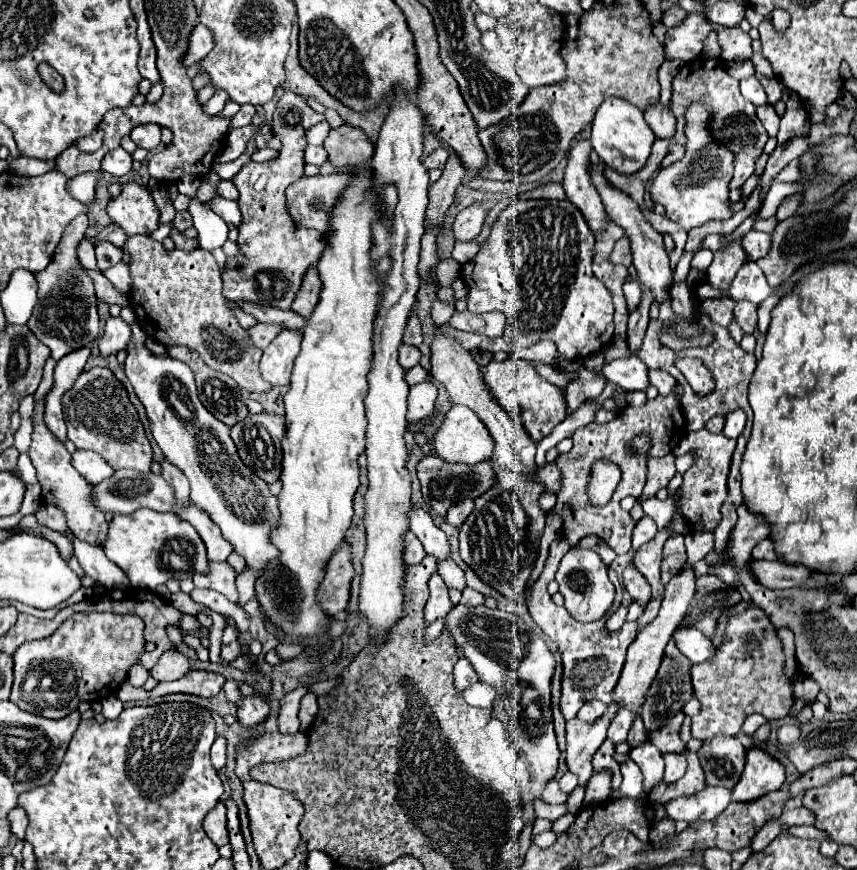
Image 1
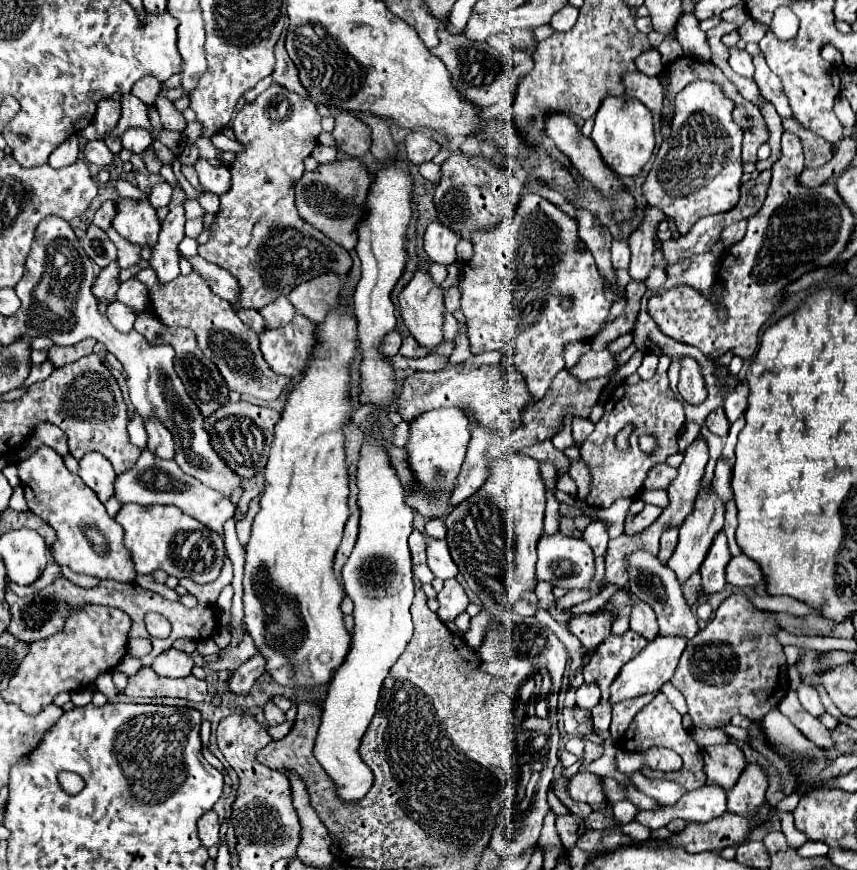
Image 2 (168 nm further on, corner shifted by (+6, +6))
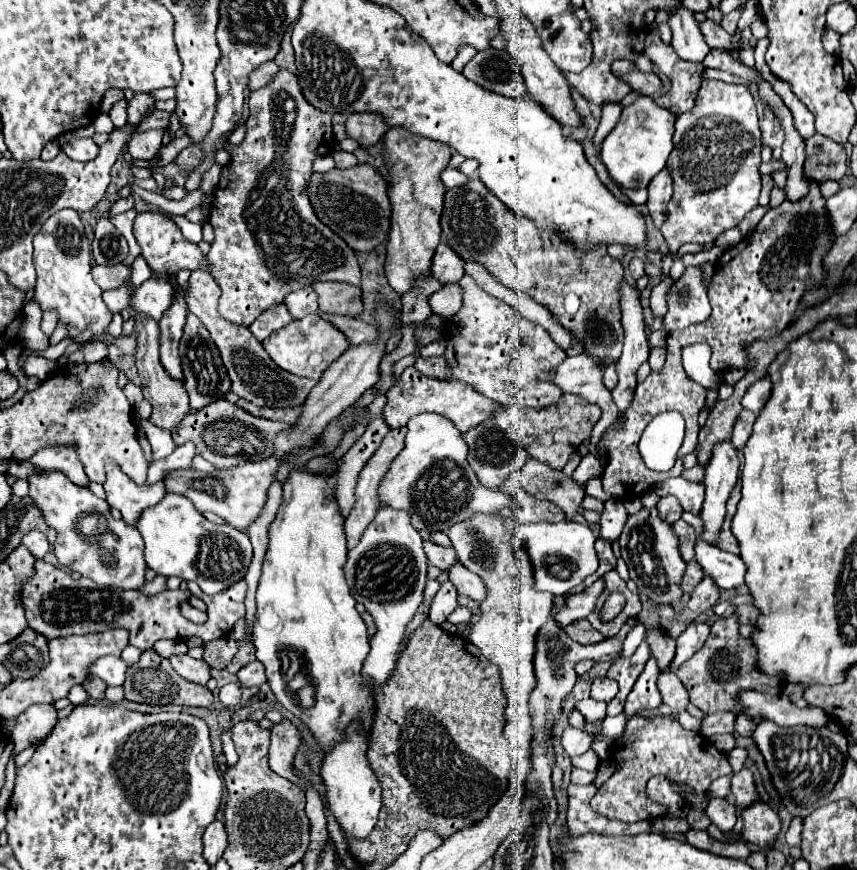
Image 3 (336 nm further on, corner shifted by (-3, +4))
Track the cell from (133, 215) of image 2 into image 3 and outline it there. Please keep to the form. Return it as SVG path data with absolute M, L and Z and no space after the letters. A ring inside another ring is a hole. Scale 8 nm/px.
M139 212L133 224L133 234L137 238L137 244L141 246L141 256L147 260L153 272L179 272L179 270L205 270L209 272L209 262L201 248L193 242L189 242L177 224L173 224L165 214L161 212Z

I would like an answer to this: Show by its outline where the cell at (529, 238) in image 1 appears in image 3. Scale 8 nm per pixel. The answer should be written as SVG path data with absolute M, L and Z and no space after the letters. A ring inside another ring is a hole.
M463 276L459 282L465 290L461 310L451 316L447 328L447 352L445 358L453 370L453 378L471 384L487 398L505 406L531 406L547 408L561 400L563 390L551 382L539 380L539 372L555 370L565 358L565 350L555 344L551 334L521 316L519 310L487 294L471 276Z

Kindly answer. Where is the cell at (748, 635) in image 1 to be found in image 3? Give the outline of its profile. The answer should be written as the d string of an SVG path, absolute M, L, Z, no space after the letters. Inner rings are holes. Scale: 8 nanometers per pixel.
M735 614L727 618L717 618L711 626L711 634L701 650L693 654L681 668L677 670L677 676L685 684L689 692L691 704L695 704L703 714L715 714L715 712L733 712L743 714L747 712L739 704L741 690L755 690L761 694L779 696L783 692L783 676L769 676L763 674L757 668L757 646L751 638L743 638L739 634L739 618Z

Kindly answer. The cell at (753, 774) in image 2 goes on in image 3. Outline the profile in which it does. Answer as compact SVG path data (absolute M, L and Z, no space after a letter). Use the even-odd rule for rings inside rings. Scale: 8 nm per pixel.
M757 800L749 808L743 808L741 818L743 818L743 840L753 842L757 846L771 844L781 830L779 814L763 800Z

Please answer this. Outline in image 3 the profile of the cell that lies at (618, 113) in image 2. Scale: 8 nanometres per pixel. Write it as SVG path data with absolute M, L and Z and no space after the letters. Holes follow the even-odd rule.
M641 96L631 106L625 106L619 122L601 144L601 160L611 178L625 188L647 188L651 178L665 168L673 150L671 136L675 120L677 116L671 110L657 106L649 96Z

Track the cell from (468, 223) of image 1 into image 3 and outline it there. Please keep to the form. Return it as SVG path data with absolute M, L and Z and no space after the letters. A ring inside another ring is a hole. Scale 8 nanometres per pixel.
M441 242L437 246L437 252L433 256L433 276L441 282L457 282L463 276L463 260L453 248L449 248L447 242Z

